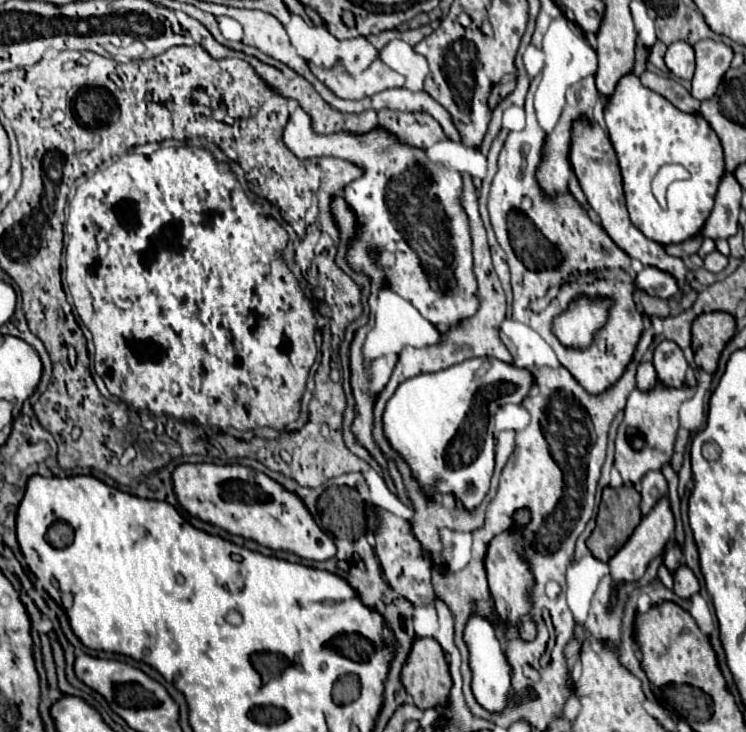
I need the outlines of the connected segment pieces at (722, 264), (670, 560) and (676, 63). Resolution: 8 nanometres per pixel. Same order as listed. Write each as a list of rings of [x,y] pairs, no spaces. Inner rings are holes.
[[[711,252],[711,254],[707,254],[705,256],[705,270],[709,270],[709,272],[713,272],[713,274],[719,274],[721,270],[725,270],[727,268],[727,264],[729,264],[729,258],[727,256],[723,256],[721,252]]]
[[[675,541],[669,542],[665,547],[664,556],[664,564],[671,573],[674,573],[674,571],[681,565],[681,547]]]
[[[673,42],[667,48],[665,54],[665,64],[669,66],[669,70],[683,78],[683,80],[691,80],[693,72],[695,72],[695,52],[693,46],[687,42]]]

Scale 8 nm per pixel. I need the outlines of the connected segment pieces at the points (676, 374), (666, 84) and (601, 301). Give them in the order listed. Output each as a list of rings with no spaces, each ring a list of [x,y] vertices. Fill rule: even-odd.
[[[663,340],[655,348],[653,366],[655,366],[659,382],[663,382],[667,388],[681,388],[689,370],[689,364],[681,348],[669,340]]]
[[[645,72],[641,76],[641,82],[643,86],[651,88],[653,92],[661,94],[663,98],[667,98],[673,106],[677,106],[679,110],[683,112],[689,112],[689,114],[697,114],[699,112],[699,102],[675,80],[671,78],[663,78],[663,76],[657,76],[653,72]]]
[[[577,296],[559,316],[555,316],[553,334],[563,346],[585,350],[593,344],[597,332],[605,328],[611,308],[611,298]]]

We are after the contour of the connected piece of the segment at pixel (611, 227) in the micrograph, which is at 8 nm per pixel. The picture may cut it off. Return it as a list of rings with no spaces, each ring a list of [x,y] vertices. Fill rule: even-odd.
[[[589,124],[589,128],[577,128],[577,136],[573,136],[573,152],[571,152],[571,164],[575,170],[575,176],[581,184],[583,194],[587,196],[587,202],[601,218],[601,226],[609,234],[609,238],[625,250],[631,258],[637,258],[643,266],[659,268],[667,274],[671,274],[681,290],[689,286],[689,268],[681,258],[673,258],[665,252],[665,248],[639,232],[633,222],[629,220],[627,208],[625,208],[625,194],[623,194],[623,180],[621,170],[617,164],[617,154],[613,152],[613,144],[607,136],[607,132],[599,124]]]

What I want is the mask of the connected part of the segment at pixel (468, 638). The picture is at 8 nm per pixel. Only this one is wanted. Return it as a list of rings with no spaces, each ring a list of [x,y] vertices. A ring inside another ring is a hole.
[[[473,616],[465,628],[465,642],[471,652],[471,670],[473,670],[473,694],[477,702],[487,708],[489,712],[499,712],[509,702],[509,690],[511,690],[511,676],[509,676],[509,664],[505,662],[501,640],[495,636],[493,626],[479,616]]]

